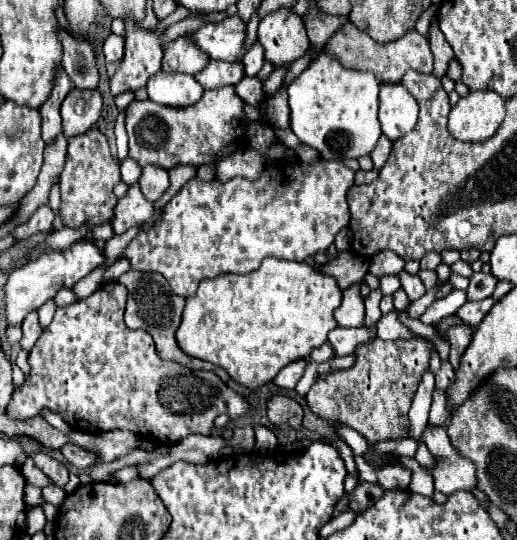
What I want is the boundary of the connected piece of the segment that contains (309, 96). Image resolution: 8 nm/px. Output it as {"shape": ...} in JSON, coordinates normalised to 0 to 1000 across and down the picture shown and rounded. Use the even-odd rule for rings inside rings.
{"shape":[[[619,98],[592,131],[584,131],[561,157],[557,157],[557,187],[561,187],[561,231],[573,254],[607,272],[627,294],[692,294],[700,287],[716,287],[731,254],[735,254],[735,228],[731,228],[731,161],[735,154],[720,135],[700,135],[685,128],[669,128],[650,106],[634,98]]]}

